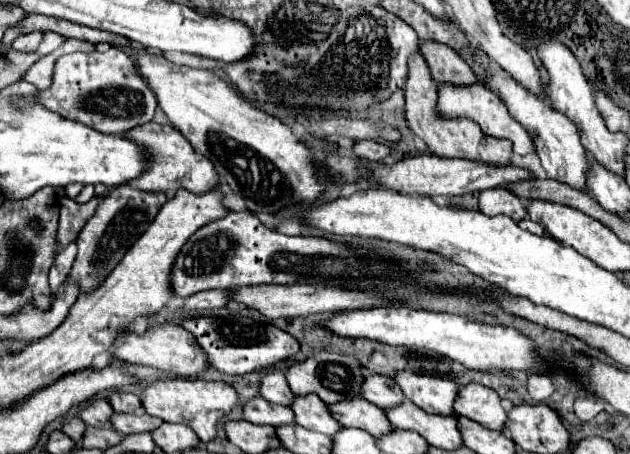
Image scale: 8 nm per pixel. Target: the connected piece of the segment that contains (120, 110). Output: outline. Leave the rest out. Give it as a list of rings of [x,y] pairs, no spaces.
[[[121,48],[107,52],[75,52],[55,62],[53,82],[47,90],[37,92],[39,102],[67,120],[81,122],[99,132],[127,132],[151,122],[157,102],[147,84],[135,74],[131,58]]]

